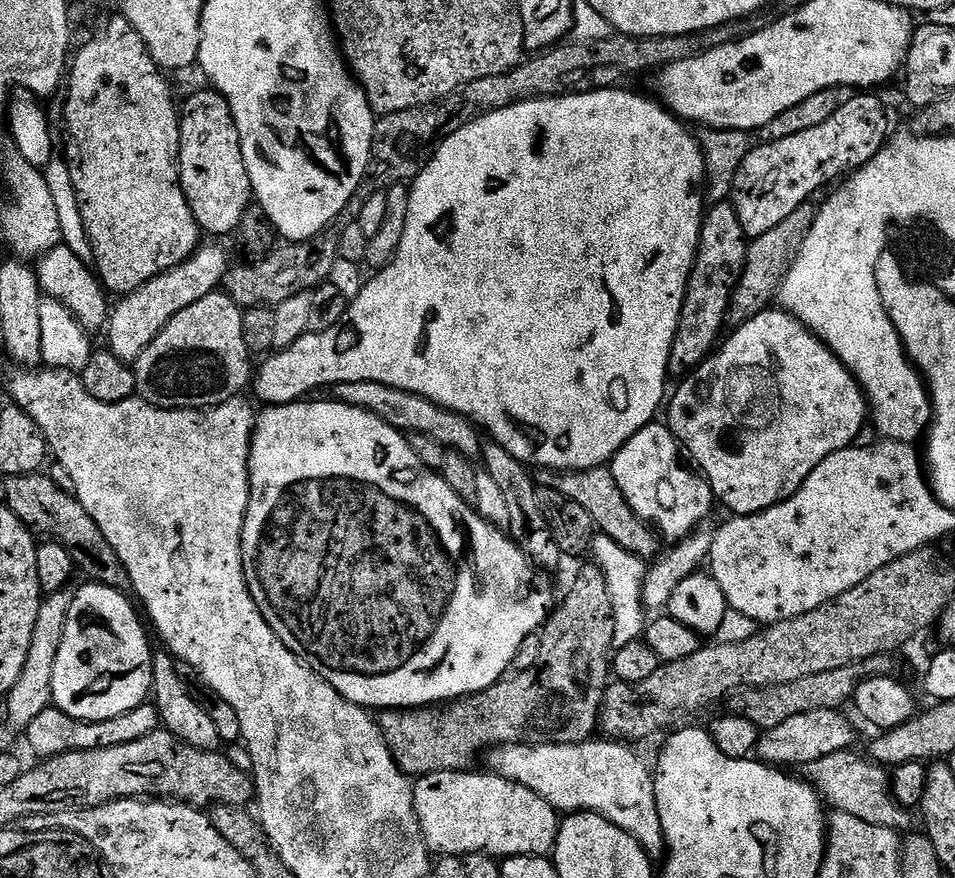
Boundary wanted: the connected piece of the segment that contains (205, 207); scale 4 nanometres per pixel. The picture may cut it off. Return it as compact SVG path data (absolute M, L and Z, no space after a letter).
M207 91L194 93L182 104L184 113L180 122L180 185L201 233L231 237L238 222L242 222L242 214L246 214L246 210L254 203L252 183L246 170L246 162L242 158L242 142L230 106L221 92Z

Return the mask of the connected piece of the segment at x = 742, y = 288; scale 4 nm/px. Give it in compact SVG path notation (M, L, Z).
M812 202L798 206L798 210L794 210L794 214L790 214L790 218L782 218L782 222L778 226L774 226L774 230L766 230L766 234L755 237L749 243L746 266L732 292L732 301L728 307L727 323L733 329L740 328L746 322L750 322L750 318L767 312L769 308L773 307L774 301L780 295L780 288L784 285L786 274L790 270L810 226L816 221L816 209L817 205Z

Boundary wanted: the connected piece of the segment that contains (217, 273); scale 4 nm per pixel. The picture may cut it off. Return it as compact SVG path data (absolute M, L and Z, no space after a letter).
M197 248L189 260L171 268L150 282L142 285L137 292L129 292L123 297L120 305L111 309L106 325L108 332L107 351L113 352L118 358L134 362L158 338L160 331L186 306L194 306L198 298L206 298L211 292L217 291L224 283L224 275L228 273L230 261L220 248Z

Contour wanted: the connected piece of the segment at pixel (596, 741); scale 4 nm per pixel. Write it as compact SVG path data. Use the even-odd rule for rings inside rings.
M593 738L584 744L502 744L499 748L491 749L490 755L487 757L487 767L493 773L507 780L518 782L522 786L526 786L530 790L534 790L534 794L538 794L538 798L545 800L549 806L555 808L557 813L571 814L573 812L593 812L602 818L606 818L610 822L614 822L622 830L626 830L626 834L630 834L634 839L644 847L644 853L649 858L663 857L666 852L666 845L664 842L664 831L662 830L662 818L658 818L658 802L656 801L656 782L654 779L654 772L651 767L647 768L634 753L631 752L629 745L624 742L617 742L607 738Z

